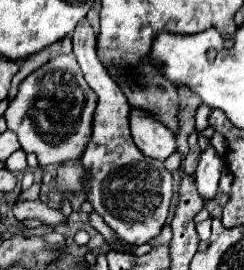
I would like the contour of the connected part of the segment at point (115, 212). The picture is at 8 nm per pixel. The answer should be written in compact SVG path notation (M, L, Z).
M82 19L76 25L72 33L72 45L76 61L88 85L98 97L98 105L94 111L92 141L88 143L80 159L84 173L88 175L86 197L92 203L94 211L102 215L106 225L112 231L116 231L122 241L132 245L142 245L146 243L146 239L156 237L166 221L172 199L172 175L170 171L166 171L162 161L146 157L134 145L128 129L130 105L118 83L110 77L108 71L104 71L106 67L100 65L100 59L96 55L96 35L86 19Z

